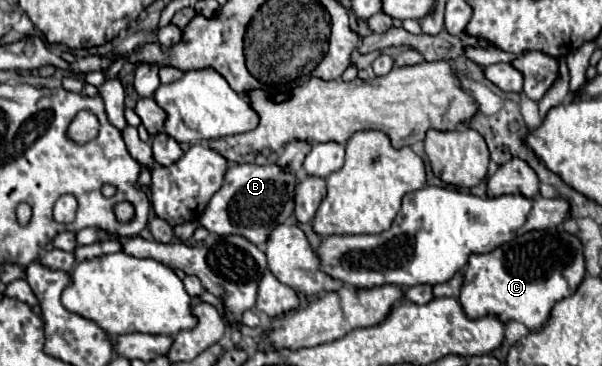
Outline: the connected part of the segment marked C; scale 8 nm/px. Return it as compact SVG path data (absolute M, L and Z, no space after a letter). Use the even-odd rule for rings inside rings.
M562 229L530 231L502 247L496 247L490 253L470 255L468 269L464 273L464 285L462 285L458 301L470 319L486 317L492 313L500 321L518 321L518 323L524 323L532 331L532 329L540 329L550 319L550 311L552 311L554 303L564 297L570 297L578 289L578 285L582 283L584 277L586 277L584 247L576 235L570 235Z

